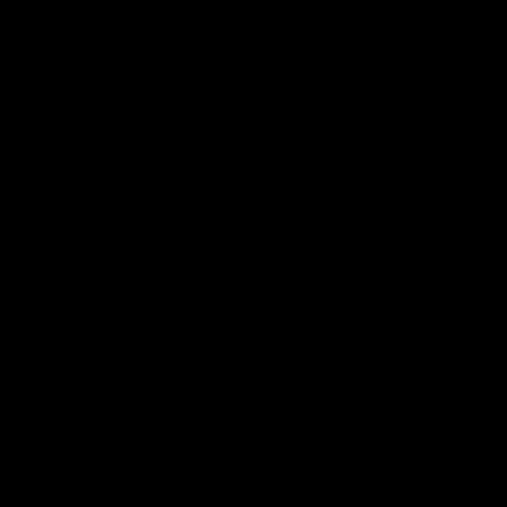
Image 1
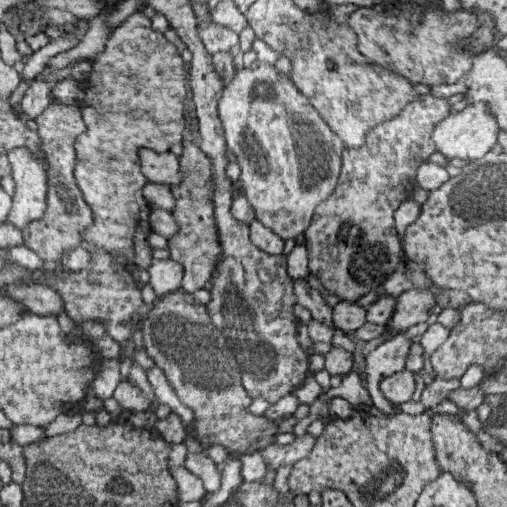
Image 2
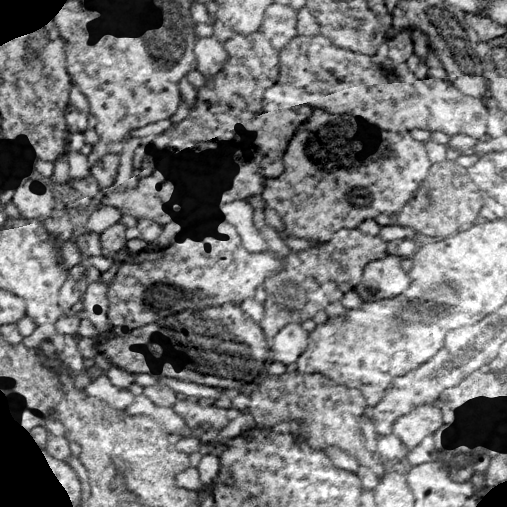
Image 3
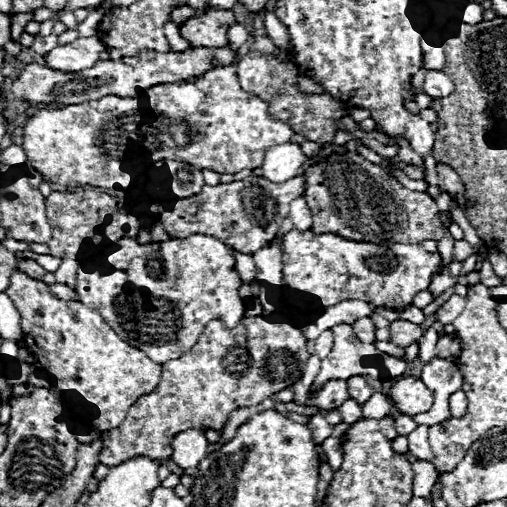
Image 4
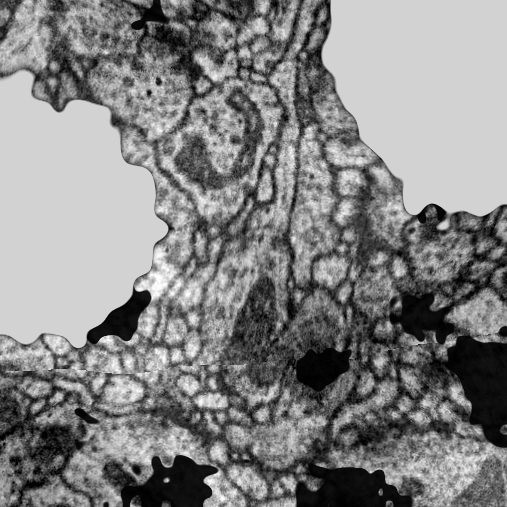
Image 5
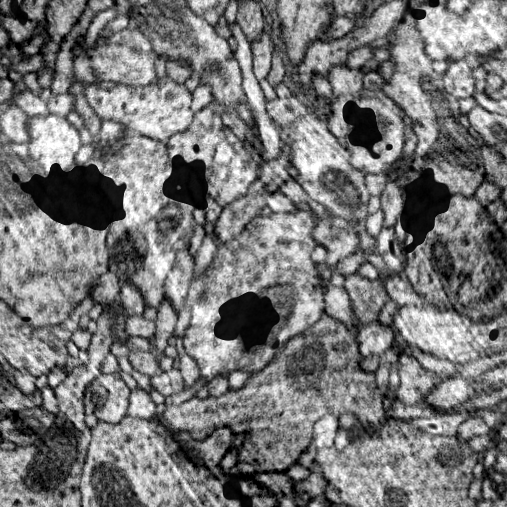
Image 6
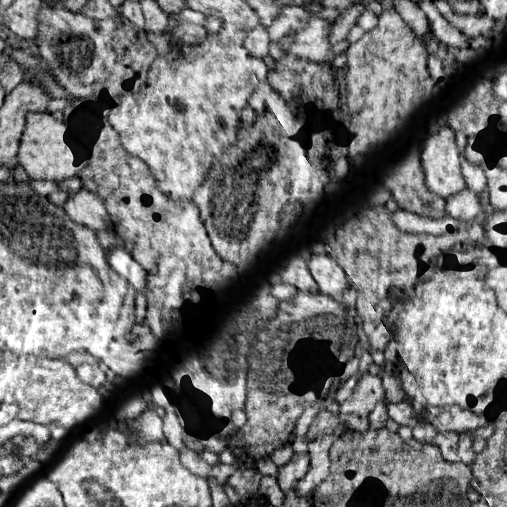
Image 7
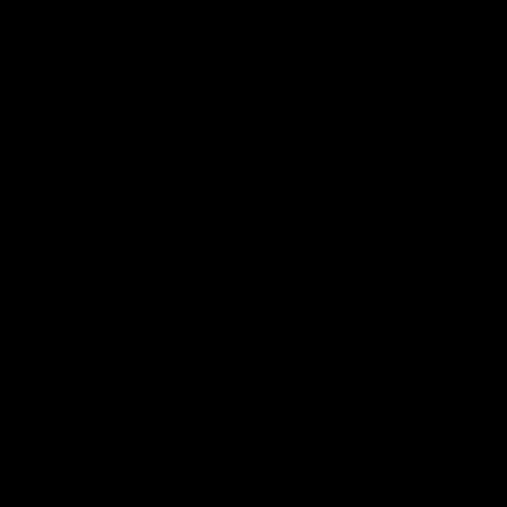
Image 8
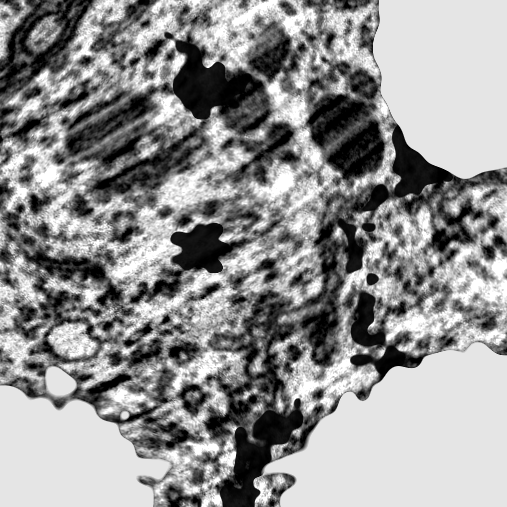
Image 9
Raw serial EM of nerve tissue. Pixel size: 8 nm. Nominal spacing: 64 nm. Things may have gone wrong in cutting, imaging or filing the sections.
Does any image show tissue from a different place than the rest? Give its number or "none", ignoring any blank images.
9

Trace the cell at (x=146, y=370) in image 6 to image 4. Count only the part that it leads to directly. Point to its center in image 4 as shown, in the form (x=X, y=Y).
(x=261, y=486)

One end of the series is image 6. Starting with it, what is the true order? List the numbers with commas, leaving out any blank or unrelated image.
6, 5, 2, 7, 3, 4

